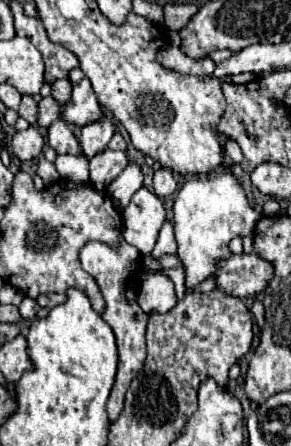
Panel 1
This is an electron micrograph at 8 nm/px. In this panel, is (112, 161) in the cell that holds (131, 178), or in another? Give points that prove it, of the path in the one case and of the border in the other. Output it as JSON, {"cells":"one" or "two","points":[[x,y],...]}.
{"cells":"two","points":[[105,190],[108,187],[108,183],[115,180],[119,174],[122,174],[122,171],[130,162]]}

